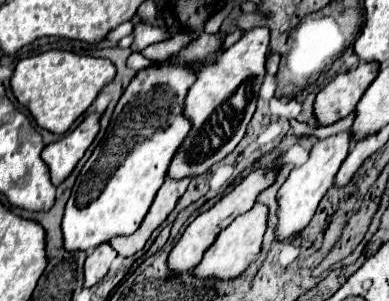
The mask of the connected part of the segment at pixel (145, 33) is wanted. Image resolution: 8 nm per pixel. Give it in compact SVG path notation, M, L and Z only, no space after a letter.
M134 23L134 29L132 29L132 35L134 35L134 43L132 43L132 51L142 51L146 45L150 43L156 43L156 41L164 41L168 39L168 33L158 29L158 27L150 27L146 23Z

